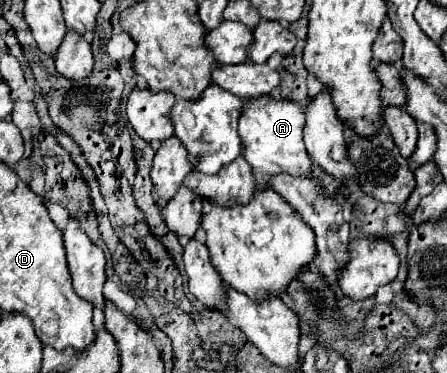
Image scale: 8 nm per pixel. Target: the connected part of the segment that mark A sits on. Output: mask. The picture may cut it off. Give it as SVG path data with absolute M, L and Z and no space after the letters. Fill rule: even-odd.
M265 95L265 99L245 99L239 119L239 135L243 143L243 155L253 167L253 175L257 181L257 189L267 187L269 175L275 173L291 173L307 177L313 169L311 159L305 151L303 143L303 127L305 127L305 115L303 107L291 99L283 97L271 97Z

